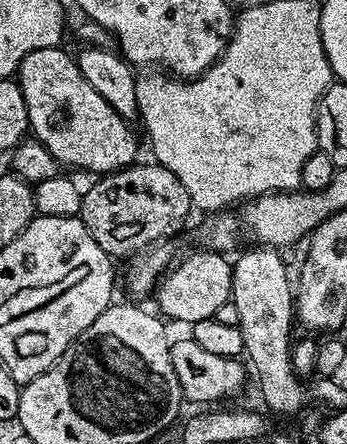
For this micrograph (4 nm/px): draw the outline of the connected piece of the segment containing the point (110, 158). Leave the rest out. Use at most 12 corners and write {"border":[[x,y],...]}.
{"border":[[61,45],[16,81],[29,133],[63,167],[135,165],[129,121]]}

